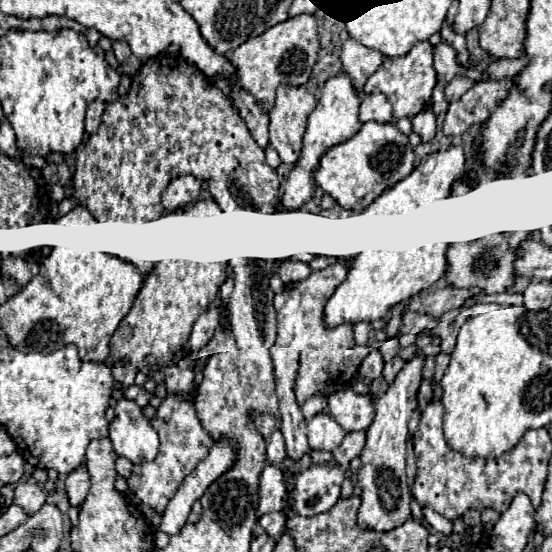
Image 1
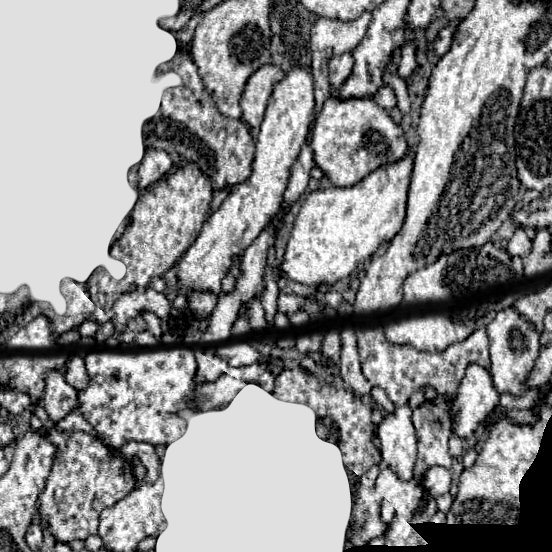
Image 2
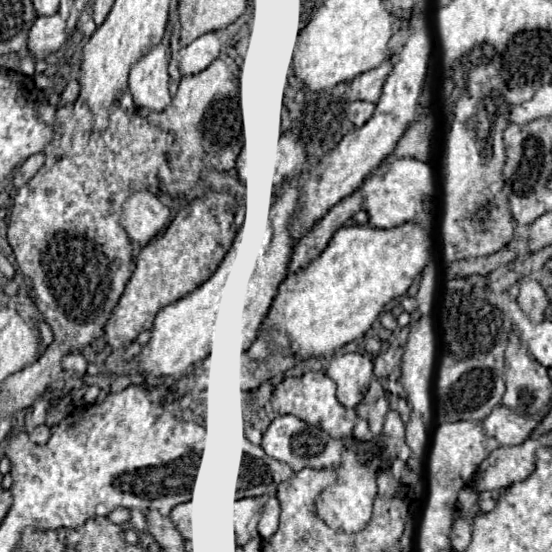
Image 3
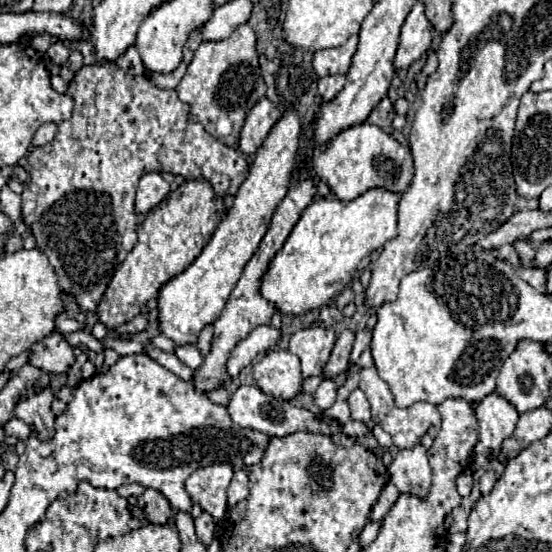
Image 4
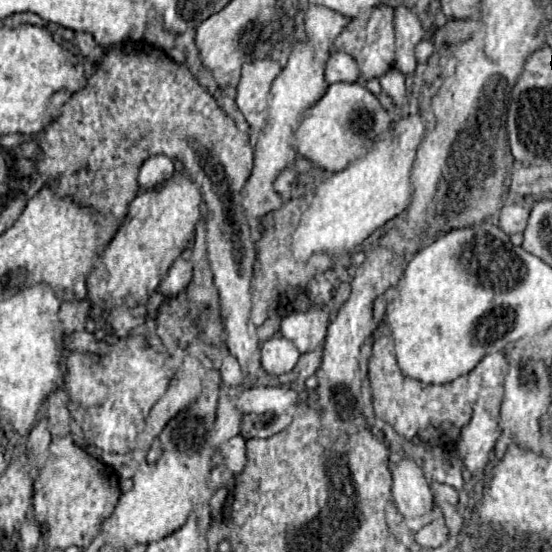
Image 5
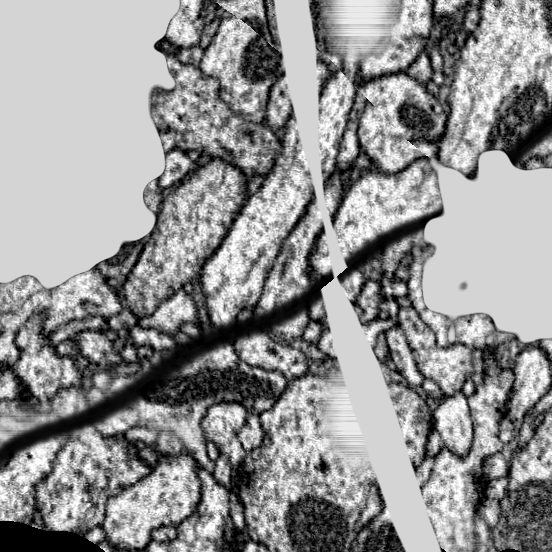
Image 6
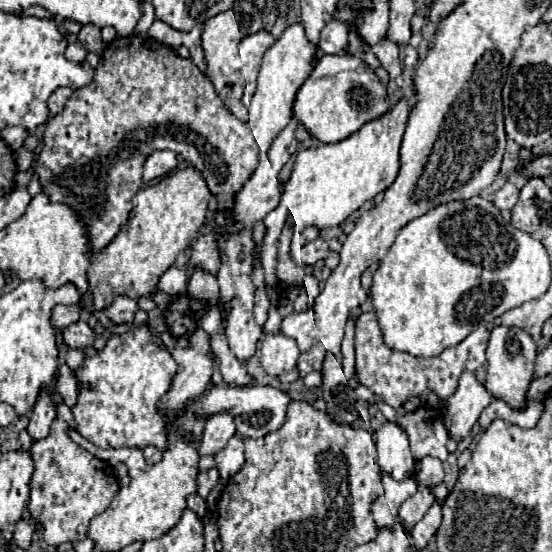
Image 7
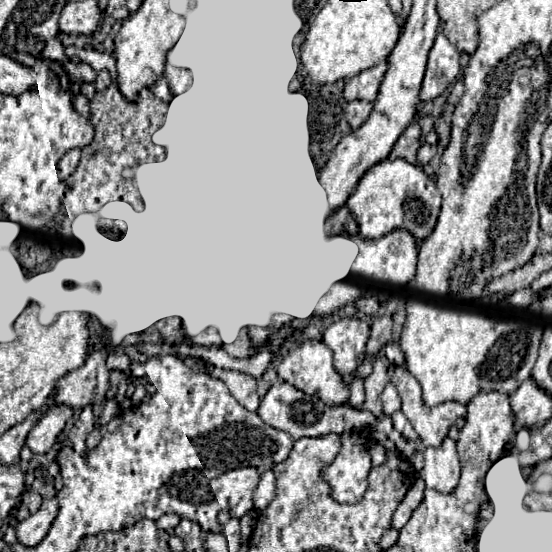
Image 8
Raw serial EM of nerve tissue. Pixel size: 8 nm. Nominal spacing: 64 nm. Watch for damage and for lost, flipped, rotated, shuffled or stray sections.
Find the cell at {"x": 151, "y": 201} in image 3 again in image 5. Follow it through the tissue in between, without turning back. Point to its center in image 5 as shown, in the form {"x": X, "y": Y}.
{"x": 156, "y": 170}

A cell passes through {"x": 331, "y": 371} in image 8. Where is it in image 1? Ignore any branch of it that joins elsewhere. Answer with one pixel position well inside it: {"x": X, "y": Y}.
{"x": 325, "y": 434}

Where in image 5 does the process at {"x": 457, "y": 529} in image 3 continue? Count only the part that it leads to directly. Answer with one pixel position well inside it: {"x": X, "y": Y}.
{"x": 444, "y": 494}

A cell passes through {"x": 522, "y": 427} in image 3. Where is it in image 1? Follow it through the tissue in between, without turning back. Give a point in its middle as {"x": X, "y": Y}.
{"x": 513, "y": 529}

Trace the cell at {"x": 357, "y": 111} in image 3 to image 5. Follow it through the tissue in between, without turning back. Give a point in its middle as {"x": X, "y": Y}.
{"x": 339, "y": 67}

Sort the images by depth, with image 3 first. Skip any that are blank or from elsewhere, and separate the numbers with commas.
3, 8, 4, 6, 2, 7, 5, 1

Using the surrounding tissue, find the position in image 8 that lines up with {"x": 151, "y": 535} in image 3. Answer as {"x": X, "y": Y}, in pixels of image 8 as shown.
{"x": 197, "y": 540}

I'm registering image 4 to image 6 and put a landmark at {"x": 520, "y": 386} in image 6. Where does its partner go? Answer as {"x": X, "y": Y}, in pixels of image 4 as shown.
{"x": 481, "y": 442}

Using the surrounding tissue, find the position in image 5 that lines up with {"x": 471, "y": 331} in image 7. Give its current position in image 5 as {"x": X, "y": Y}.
{"x": 483, "y": 357}

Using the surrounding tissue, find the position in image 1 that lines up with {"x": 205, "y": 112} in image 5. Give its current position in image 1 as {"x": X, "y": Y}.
{"x": 236, "y": 133}

